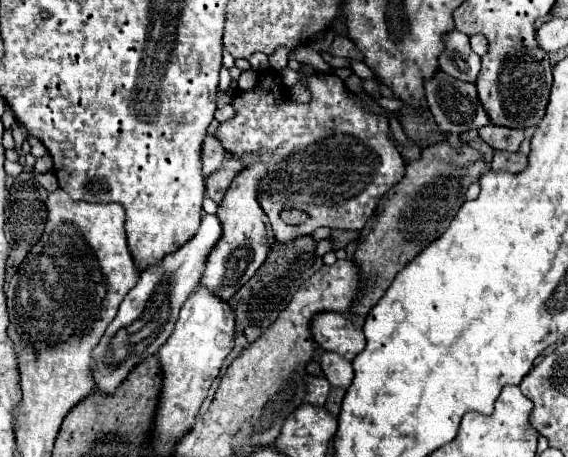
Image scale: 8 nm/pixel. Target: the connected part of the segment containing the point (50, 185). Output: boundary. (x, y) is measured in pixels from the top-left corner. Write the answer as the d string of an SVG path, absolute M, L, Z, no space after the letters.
M49 171L48 173L44 173L42 175L36 175L33 172L31 172L35 179L48 191L48 192L54 192L56 189L58 189L58 180L56 175L54 175L53 171Z

